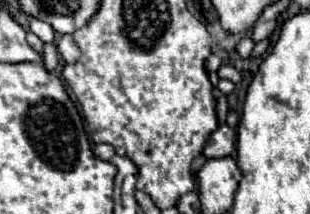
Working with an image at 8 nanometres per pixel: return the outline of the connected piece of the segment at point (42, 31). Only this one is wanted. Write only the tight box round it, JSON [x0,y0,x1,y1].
[31,19,55,43]

